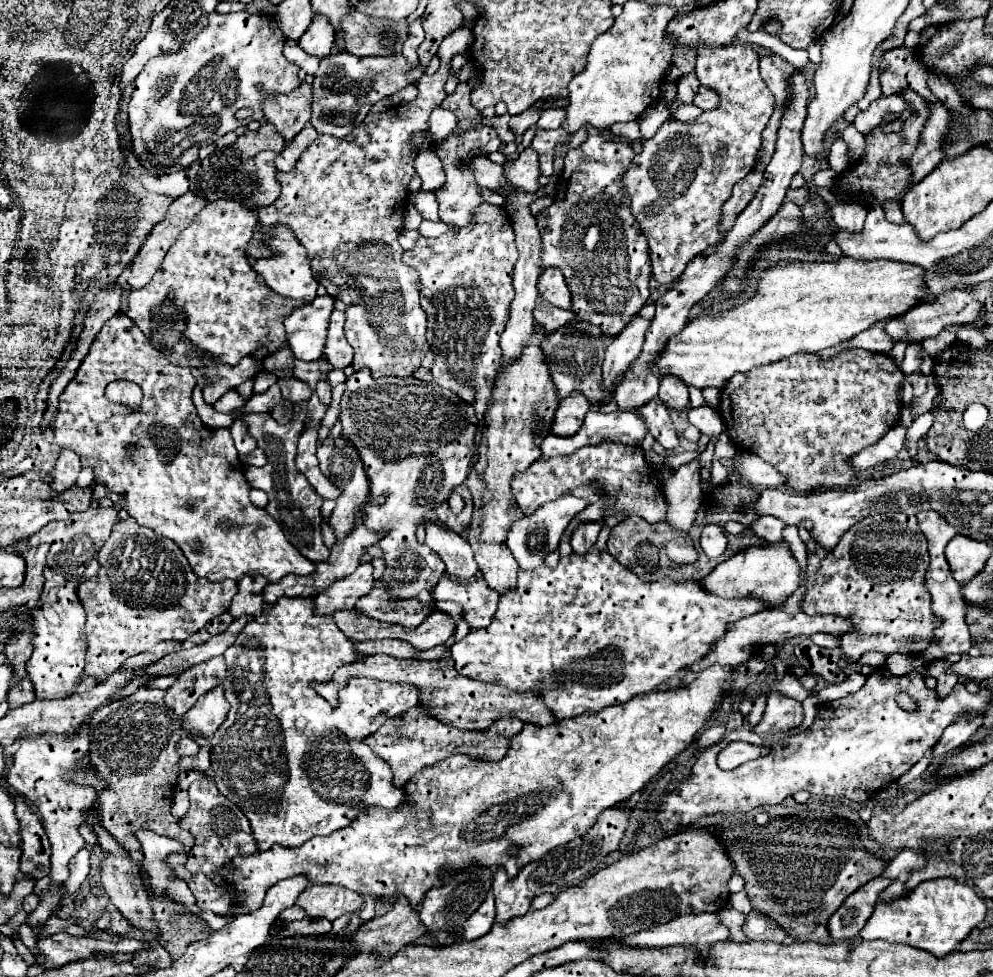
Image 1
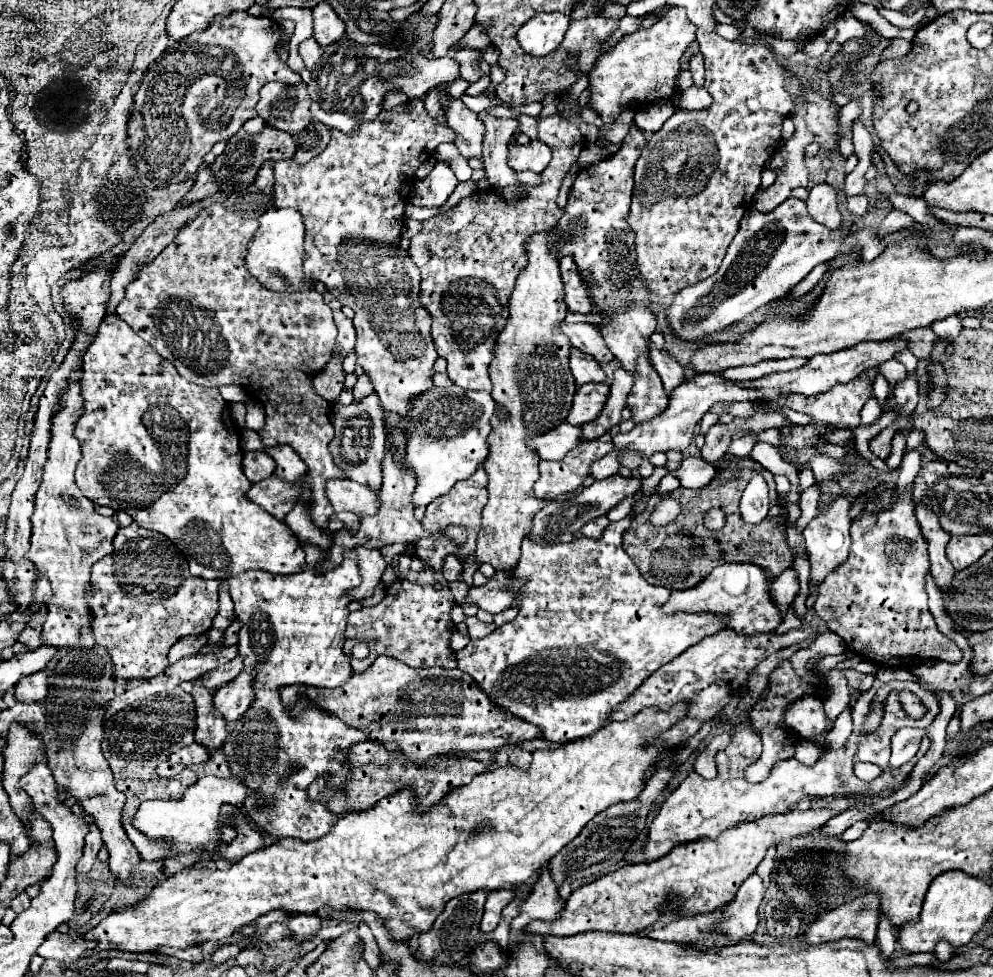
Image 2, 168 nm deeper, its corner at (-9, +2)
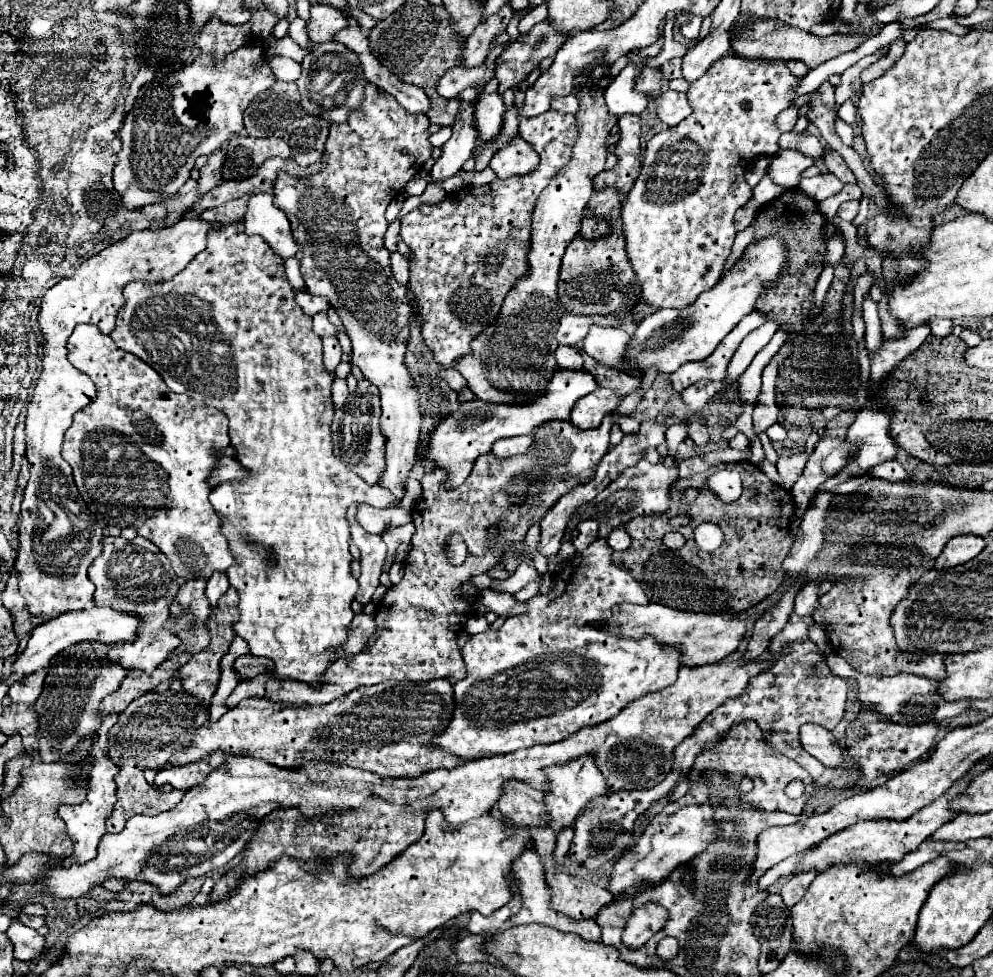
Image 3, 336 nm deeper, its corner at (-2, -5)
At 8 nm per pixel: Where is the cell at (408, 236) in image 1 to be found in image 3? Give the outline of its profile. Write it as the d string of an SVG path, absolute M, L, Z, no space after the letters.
M399 252L390 254L391 268L393 277L400 285L408 285L409 282L409 264L406 258Z

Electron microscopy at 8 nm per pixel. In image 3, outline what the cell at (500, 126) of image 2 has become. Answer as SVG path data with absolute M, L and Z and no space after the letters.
M481 93L477 101L475 101L475 127L479 133L479 143L487 145L493 143L503 127L503 113L505 113L505 105L503 105L503 97L499 97L497 93L487 95Z

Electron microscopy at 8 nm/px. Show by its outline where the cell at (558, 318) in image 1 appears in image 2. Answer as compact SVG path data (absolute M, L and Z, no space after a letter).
M564 322L562 332L568 334L568 338L572 340L572 346L594 356L600 364L608 364L614 360L614 354L608 350L604 338L600 336L600 332L594 326L590 326L590 324L566 324Z

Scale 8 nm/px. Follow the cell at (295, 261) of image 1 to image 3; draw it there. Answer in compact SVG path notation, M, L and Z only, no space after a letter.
M259 193L249 199L249 209L243 223L247 235L263 237L283 261L295 257L297 245L291 235L289 219L281 209L273 205L271 193Z

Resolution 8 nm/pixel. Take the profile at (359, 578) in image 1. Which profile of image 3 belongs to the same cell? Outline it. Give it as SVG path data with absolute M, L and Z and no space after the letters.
M351 505L351 509L347 509L347 521L349 521L349 529L351 529L351 541L361 551L361 561L359 561L361 575L357 581L359 581L359 595L363 599L363 605L367 605L371 601L373 591L379 585L379 575L381 575L383 561L385 561L387 545L383 543L381 535L371 535L357 523L355 509L357 509L357 505Z

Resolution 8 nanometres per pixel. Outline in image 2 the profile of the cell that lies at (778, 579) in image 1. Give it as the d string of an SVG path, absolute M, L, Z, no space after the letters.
M722 564L712 570L712 574L702 580L696 588L690 590L674 590L664 606L668 614L674 614L678 610L684 612L714 612L728 616L726 628L734 630L736 634L758 634L758 632L770 632L776 630L780 624L780 610L772 602L770 594L770 582L766 578L766 572L760 566L752 564Z

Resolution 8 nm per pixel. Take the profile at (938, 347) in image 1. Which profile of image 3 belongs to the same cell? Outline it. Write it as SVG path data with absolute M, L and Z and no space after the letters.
M933 317L933 319L929 321L929 327L931 327L931 333L933 333L933 335L937 335L937 337L947 337L947 335L951 335L951 331L953 331L953 321L951 321L951 319L937 319L937 317Z

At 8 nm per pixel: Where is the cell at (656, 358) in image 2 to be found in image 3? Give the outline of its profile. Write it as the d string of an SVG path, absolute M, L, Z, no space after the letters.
M597 327L589 331L589 335L583 339L581 349L585 349L591 357L595 357L599 363L605 363L609 367L619 367L625 362L625 352L629 349L631 335L627 335L621 327L603 329Z

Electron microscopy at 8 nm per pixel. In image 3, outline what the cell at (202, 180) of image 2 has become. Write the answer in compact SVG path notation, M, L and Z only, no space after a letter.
M215 151L209 155L205 167L199 171L199 179L197 179L197 191L199 197L203 197L205 193L209 193L213 187L217 187L221 183L221 165L223 165L223 151Z

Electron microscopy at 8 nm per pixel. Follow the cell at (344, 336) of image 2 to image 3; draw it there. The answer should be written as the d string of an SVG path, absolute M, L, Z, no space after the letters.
M317 313L317 315L313 317L313 331L315 331L317 335L325 337L325 335L337 335L339 329L327 319L327 313Z

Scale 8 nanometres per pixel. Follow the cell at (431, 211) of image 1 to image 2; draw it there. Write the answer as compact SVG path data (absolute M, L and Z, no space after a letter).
M438 162L432 172L414 184L414 192L410 202L414 206L426 206L426 208L440 208L450 194L454 192L458 180L448 166L448 162Z

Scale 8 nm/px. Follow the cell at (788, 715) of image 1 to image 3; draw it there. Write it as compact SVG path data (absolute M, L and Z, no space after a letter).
M805 723L805 725L801 725L799 739L801 739L803 749L809 755L817 757L823 765L827 765L827 767L839 767L843 763L839 743L831 735L831 731L825 729L823 725L817 725L817 723Z

